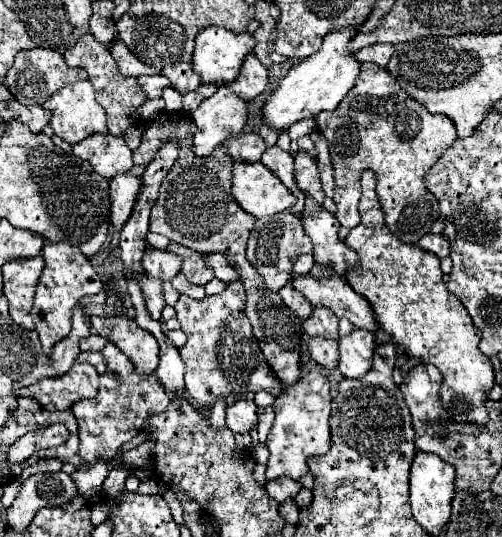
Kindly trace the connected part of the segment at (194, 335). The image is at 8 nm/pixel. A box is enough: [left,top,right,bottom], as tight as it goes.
[174,284,284,408]

